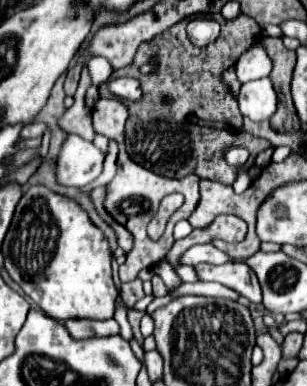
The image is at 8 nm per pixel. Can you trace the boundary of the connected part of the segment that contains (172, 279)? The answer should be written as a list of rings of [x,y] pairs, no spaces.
[[[161,261],[159,263],[160,264],[154,266],[154,273],[158,274],[162,278],[171,292],[176,290],[176,288],[182,284],[181,279],[170,264],[165,261]]]

